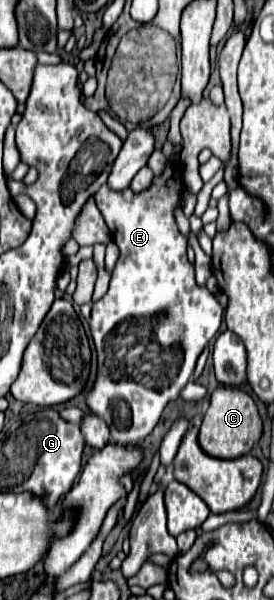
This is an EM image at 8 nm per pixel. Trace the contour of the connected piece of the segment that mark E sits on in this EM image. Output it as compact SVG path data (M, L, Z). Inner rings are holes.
M167 164L165 172L159 174L159 176L155 176L155 178L153 178L153 184L151 184L145 192L141 192L141 194L133 194L129 188L123 190L123 192L115 192L115 190L111 190L111 188L107 188L107 186L103 186L103 188L95 194L95 202L97 202L97 206L99 206L99 210L101 210L101 214L103 214L103 218L105 218L109 230L111 230L113 242L115 242L117 248L119 248L119 258L117 258L117 264L115 264L115 268L113 268L113 278L111 278L111 284L109 284L107 294L105 294L101 300L93 302L93 308L91 308L91 322L89 322L89 326L91 326L91 336L93 336L95 350L97 350L97 378L95 378L93 388L85 394L85 404L89 406L89 410L91 410L93 414L101 416L101 418L107 422L107 426L109 426L109 430L111 430L111 440L115 440L117 444L125 444L125 446L127 446L127 444L137 444L137 442L141 442L145 436L149 436L151 430L155 428L155 424L159 422L161 412L163 412L163 408L167 406L167 402L179 398L181 388L187 384L187 380L191 378L191 374L193 374L193 370L195 370L195 362L197 362L199 354L201 354L203 348L209 344L209 340L217 334L217 330L219 330L219 326L221 326L221 318L223 318L223 308L221 308L221 304L217 302L217 298L215 298L207 288L203 288L203 286L199 286L199 284L195 282L193 264L187 260L187 238L179 232L179 228L177 228L175 220L173 220L173 208L179 206L179 202L181 202L181 192L183 192L181 168L179 168L177 164ZM129 318L133 318L133 320L145 320L145 324L123 324L123 322L129 320Z

